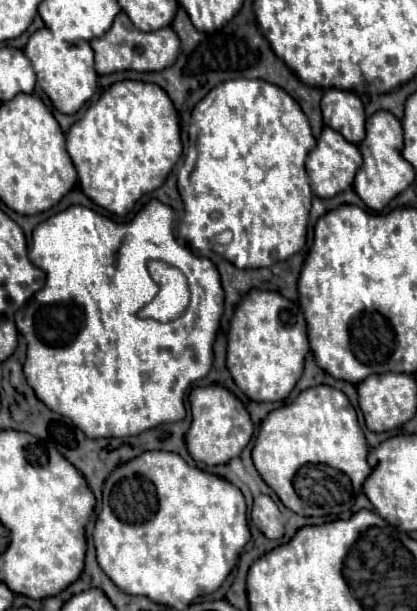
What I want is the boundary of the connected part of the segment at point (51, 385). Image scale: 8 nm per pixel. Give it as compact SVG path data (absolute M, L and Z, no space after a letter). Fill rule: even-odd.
M152 199L132 221L116 221L88 207L72 205L34 229L28 255L38 269L46 271L46 285L42 291L38 291L38 303L34 295L32 303L28 305L28 313L22 317L22 311L18 311L16 315L16 327L28 343L24 375L36 397L48 409L68 417L90 439L132 437L162 423L180 421L182 411L186 411L184 397L188 389L198 379L204 379L212 367L212 345L224 311L224 291L218 269L212 265L212 261L196 257L190 249L178 245L174 237L172 207ZM150 259L160 259L178 267L188 279L192 293L190 305L182 317L170 323L136 317L136 313L158 293L158 287L146 269ZM90 287L114 287L114 291L118 291L118 315L122 315L122 325L114 337L98 339L94 347L86 347L86 343L78 339L78 331L74 331L74 315L82 315L82 291L90 291Z

